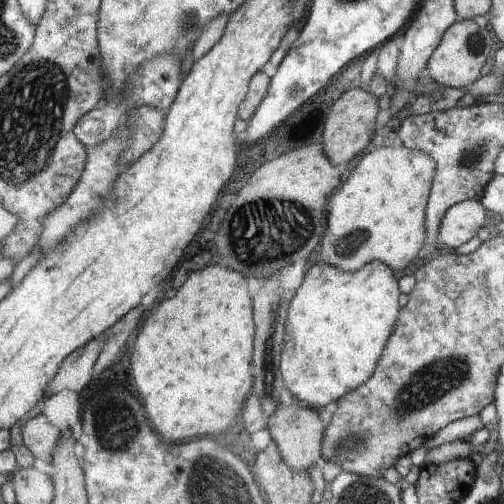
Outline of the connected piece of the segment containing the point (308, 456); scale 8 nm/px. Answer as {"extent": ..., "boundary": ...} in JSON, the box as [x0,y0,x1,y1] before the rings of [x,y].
{"extent":[267,401,324,471],"boundary":[[[296,401],[285,409],[280,406],[267,418],[267,427],[271,437],[277,444],[284,462],[295,471],[309,471],[312,464],[320,463],[321,442],[324,436],[324,424],[318,415],[318,410],[301,405]]]}

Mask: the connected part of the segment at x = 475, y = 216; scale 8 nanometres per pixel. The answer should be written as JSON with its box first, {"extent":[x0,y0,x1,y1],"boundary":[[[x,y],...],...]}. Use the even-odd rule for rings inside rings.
{"extent":[437,198,489,250],"boundary":[[[478,198],[459,202],[451,206],[444,214],[437,240],[448,248],[456,250],[477,235],[478,230],[489,225],[489,213]]]}

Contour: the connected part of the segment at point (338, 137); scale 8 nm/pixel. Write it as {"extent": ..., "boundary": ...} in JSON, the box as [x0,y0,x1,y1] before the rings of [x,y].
{"extent":[323,87,383,167],"boundary":[[[354,87],[341,94],[331,106],[330,114],[323,128],[325,153],[333,165],[340,167],[342,163],[351,161],[356,154],[366,150],[374,136],[376,128],[382,123],[383,113],[380,112],[376,98],[360,87]]]}

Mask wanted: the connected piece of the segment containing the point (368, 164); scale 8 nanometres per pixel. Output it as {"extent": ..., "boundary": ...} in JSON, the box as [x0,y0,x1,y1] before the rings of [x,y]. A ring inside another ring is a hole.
{"extent":[318,147,435,272],"boundary":[[[378,147],[368,152],[350,173],[348,180],[327,200],[328,228],[320,244],[318,259],[343,271],[356,272],[366,263],[374,261],[387,264],[392,272],[406,268],[425,252],[425,210],[435,172],[435,160],[418,149]]]}

